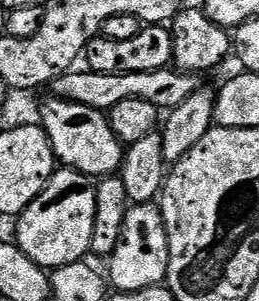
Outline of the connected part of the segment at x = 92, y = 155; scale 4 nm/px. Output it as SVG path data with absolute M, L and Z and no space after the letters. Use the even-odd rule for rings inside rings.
M55 96L41 101L41 126L48 134L57 161L67 169L82 172L91 178L109 177L123 165L124 146L114 136L107 113L86 105L74 104Z

